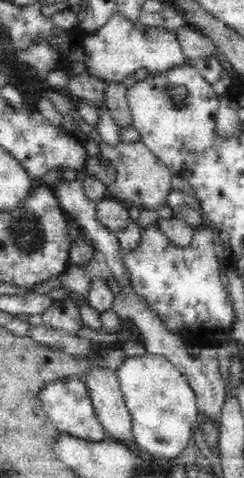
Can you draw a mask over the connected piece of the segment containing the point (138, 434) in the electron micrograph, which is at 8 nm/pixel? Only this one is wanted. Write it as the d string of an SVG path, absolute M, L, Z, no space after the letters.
M146 351L140 357L123 359L114 371L130 417L129 439L153 459L179 456L190 439L191 427L199 414L195 395L182 375L163 355Z

